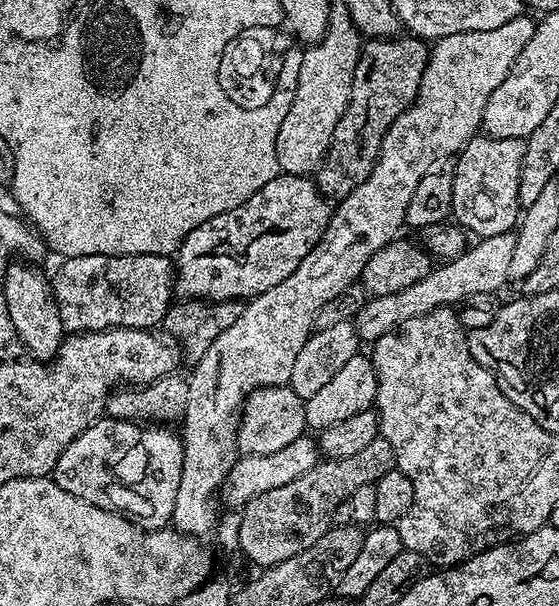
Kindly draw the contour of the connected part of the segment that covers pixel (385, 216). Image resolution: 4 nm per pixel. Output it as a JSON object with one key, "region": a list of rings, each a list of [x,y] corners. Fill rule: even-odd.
{"region":[[[521,16],[510,20],[510,24],[502,24],[502,28],[490,28],[490,32],[458,32],[454,36],[435,39],[431,47],[428,63],[422,72],[420,90],[415,100],[393,119],[386,136],[380,145],[380,154],[372,171],[354,192],[335,203],[332,219],[324,234],[314,244],[314,248],[282,280],[282,284],[274,284],[266,292],[251,299],[245,305],[242,316],[222,332],[206,348],[204,355],[191,367],[192,375],[187,375],[189,392],[184,415],[182,417],[182,441],[184,444],[184,459],[182,460],[182,484],[178,484],[178,492],[174,496],[174,512],[171,525],[182,534],[205,536],[216,526],[217,494],[224,478],[230,472],[232,463],[238,457],[236,448],[236,423],[243,407],[245,398],[263,386],[282,386],[290,380],[290,372],[294,372],[294,360],[298,360],[298,352],[302,352],[302,344],[314,333],[313,322],[315,314],[328,300],[338,296],[347,286],[353,285],[359,279],[364,266],[387,242],[393,241],[405,225],[406,204],[410,204],[410,196],[414,188],[418,188],[418,180],[430,172],[430,164],[440,162],[443,158],[455,156],[463,150],[464,145],[477,137],[484,121],[484,109],[490,100],[490,92],[506,80],[518,52],[526,48],[530,36],[534,36],[536,22]]]}

